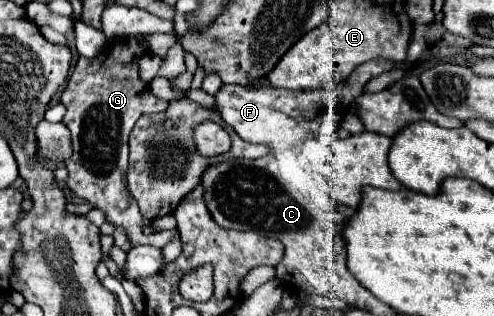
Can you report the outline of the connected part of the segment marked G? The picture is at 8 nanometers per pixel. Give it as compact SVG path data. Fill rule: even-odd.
M138 35L126 37L108 51L94 59L80 57L74 73L70 75L66 89L60 95L60 103L66 107L62 123L72 133L74 155L66 161L68 189L104 211L106 221L126 231L130 245L142 245L142 229L150 225L140 215L140 209L126 189L126 145L128 135L136 119L144 113L156 113L166 109L166 101L156 99L148 87L138 79L138 61L148 53L148 47Z

